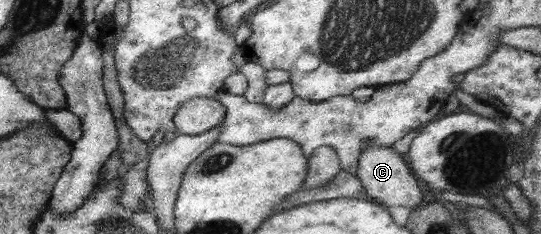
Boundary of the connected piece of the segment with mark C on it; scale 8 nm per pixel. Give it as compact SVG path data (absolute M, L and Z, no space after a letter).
M367 141L363 145L363 154L358 160L356 176L363 184L364 195L376 199L377 203L382 203L384 206L407 207L413 212L417 210L417 205L423 201L423 193L421 193L417 179L411 175L405 161L401 159L401 155L397 155L397 151L393 147L385 147L385 145L377 147L377 145L373 145L373 141Z

